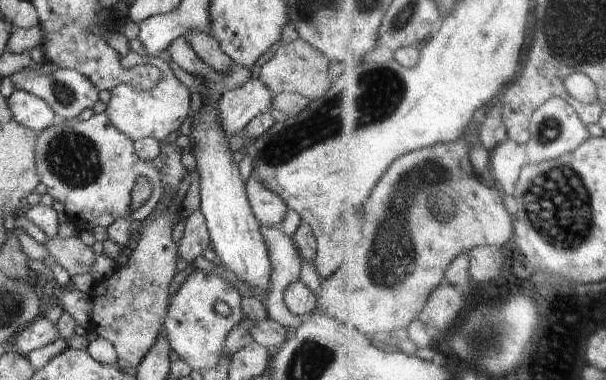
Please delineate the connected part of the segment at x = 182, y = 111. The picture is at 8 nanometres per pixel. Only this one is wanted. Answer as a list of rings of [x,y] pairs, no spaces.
[[[130,52],[126,56],[121,57],[121,65],[124,68],[130,66],[138,66],[138,64],[152,64],[162,71],[162,79],[158,85],[153,89],[139,89],[132,88],[131,85],[120,83],[115,86],[111,92],[111,98],[107,105],[105,113],[110,117],[110,120],[116,125],[122,134],[125,134],[130,140],[134,142],[141,138],[155,138],[162,143],[172,133],[179,133],[181,128],[185,128],[187,116],[193,113],[196,104],[196,98],[193,96],[184,82],[181,82],[174,71],[170,69],[167,57],[151,57],[146,55],[142,58],[134,52]]]

